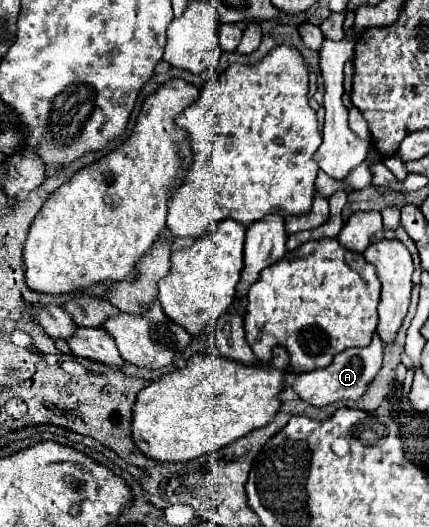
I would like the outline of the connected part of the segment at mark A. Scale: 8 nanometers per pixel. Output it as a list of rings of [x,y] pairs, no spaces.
[[[378,335],[372,337],[372,343],[368,347],[352,347],[346,349],[342,353],[338,353],[338,357],[334,357],[334,361],[324,367],[324,369],[314,369],[308,373],[298,375],[298,379],[294,381],[294,391],[298,393],[298,397],[314,407],[326,407],[332,405],[336,401],[344,401],[344,399],[360,399],[368,385],[372,383],[372,379],[376,377],[376,373],[382,367],[382,341]]]

